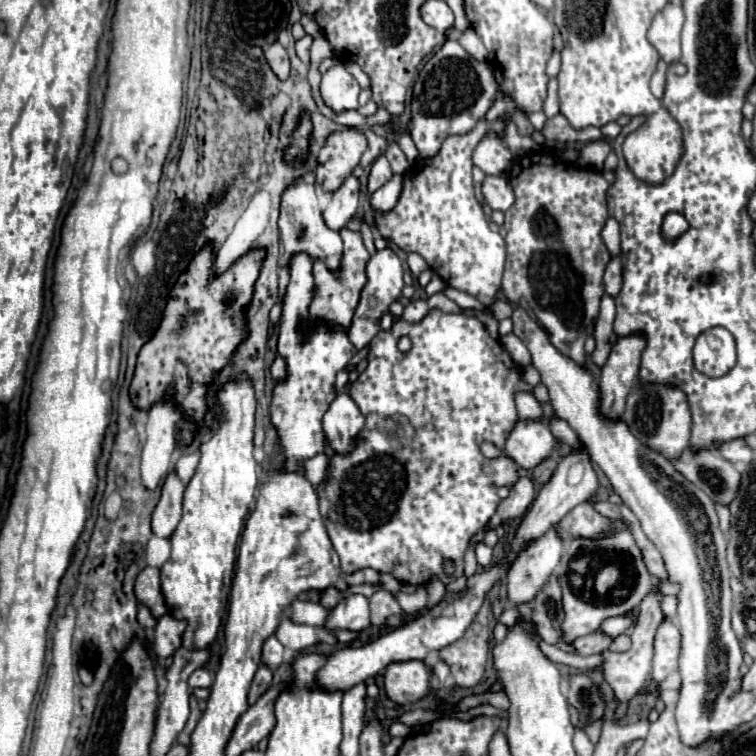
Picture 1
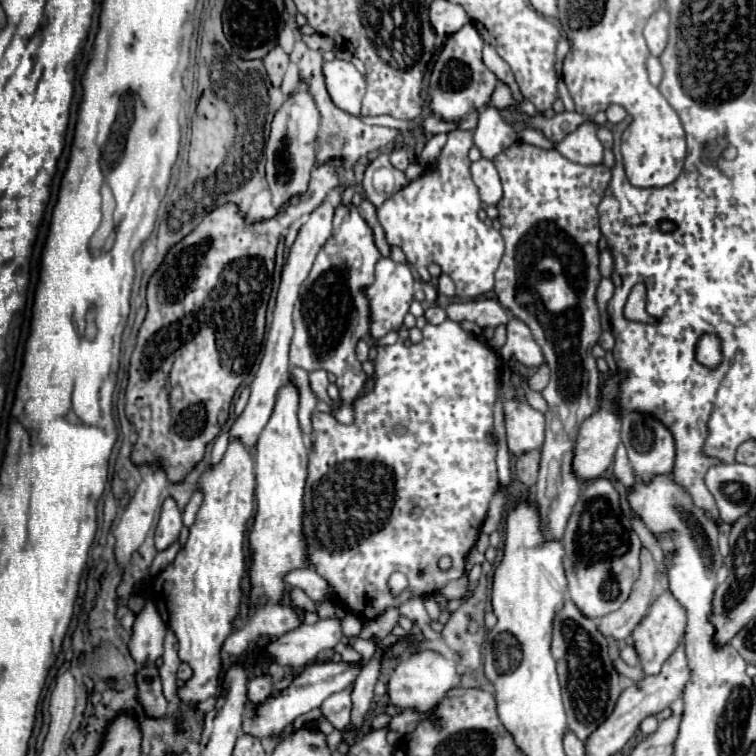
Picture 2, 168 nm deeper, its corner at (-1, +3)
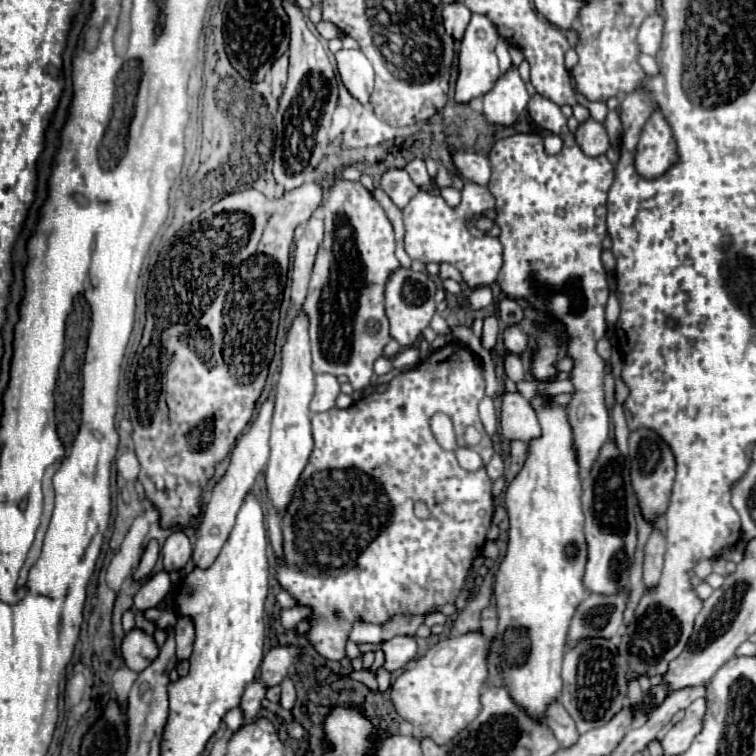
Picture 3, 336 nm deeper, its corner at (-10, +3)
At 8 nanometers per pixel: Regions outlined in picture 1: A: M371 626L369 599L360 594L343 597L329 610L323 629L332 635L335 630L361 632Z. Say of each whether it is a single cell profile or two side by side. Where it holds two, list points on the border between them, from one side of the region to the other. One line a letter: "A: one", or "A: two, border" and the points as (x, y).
A: one

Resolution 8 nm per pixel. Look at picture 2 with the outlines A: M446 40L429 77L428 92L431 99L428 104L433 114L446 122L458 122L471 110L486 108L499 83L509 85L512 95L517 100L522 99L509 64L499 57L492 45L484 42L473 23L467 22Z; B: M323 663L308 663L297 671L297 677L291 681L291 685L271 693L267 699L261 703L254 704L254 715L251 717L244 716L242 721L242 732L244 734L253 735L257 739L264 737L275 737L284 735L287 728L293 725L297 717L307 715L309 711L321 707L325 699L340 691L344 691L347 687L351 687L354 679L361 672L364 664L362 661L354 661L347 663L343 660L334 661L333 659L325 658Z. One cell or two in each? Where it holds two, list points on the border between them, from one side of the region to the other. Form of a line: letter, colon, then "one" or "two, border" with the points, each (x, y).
A: two, border (485, 43), (481, 49), (482, 62), (496, 76), (499, 82)
B: one

